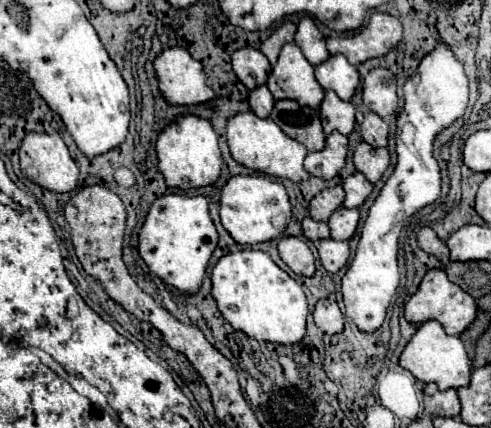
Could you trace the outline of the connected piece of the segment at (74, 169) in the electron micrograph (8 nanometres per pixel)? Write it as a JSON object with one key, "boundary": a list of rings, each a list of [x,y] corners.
{"boundary":[[[28,132],[20,144],[20,170],[30,182],[52,192],[72,192],[78,186],[78,166],[72,160],[60,134]]]}

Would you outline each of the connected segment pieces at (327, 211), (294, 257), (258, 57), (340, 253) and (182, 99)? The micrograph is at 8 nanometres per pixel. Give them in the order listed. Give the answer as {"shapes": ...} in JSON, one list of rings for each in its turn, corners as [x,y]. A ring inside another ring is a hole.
{"shapes":[[[[334,186],[334,188],[326,188],[320,194],[316,194],[310,200],[310,216],[314,220],[328,220],[332,216],[332,212],[344,202],[344,190],[342,186]]],[[[286,236],[278,244],[280,258],[288,264],[288,268],[298,276],[314,274],[314,256],[308,244],[296,236]]],[[[240,48],[232,54],[232,70],[248,90],[254,90],[268,80],[272,68],[268,58],[260,50]]],[[[326,238],[326,240],[320,240],[320,244],[318,244],[318,254],[320,254],[322,266],[324,266],[330,274],[336,274],[342,266],[346,266],[348,256],[350,256],[350,246],[348,246],[348,242],[344,242],[344,240],[338,242],[338,240]]],[[[168,48],[154,60],[154,70],[162,94],[170,104],[196,104],[214,98],[206,86],[202,64],[186,48]]]]}

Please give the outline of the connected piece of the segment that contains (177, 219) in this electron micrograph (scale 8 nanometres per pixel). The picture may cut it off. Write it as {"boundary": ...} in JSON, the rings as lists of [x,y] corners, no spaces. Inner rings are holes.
{"boundary":[[[164,194],[156,198],[138,236],[138,252],[148,268],[182,292],[196,292],[200,288],[216,244],[218,232],[208,212],[208,200],[186,194]]]}

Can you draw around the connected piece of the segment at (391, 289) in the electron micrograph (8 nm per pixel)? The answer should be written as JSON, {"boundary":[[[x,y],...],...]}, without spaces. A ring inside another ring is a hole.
{"boundary":[[[440,42],[420,60],[420,66],[404,84],[404,108],[396,118],[398,162],[392,176],[384,182],[378,198],[370,206],[354,260],[342,276],[346,316],[362,332],[378,330],[386,318],[388,304],[400,282],[396,262],[400,230],[416,210],[432,204],[440,196],[440,168],[432,156],[434,138],[440,130],[444,130],[444,126],[450,126],[464,116],[466,104],[468,78],[464,74],[464,66],[456,60],[452,48]]]}

